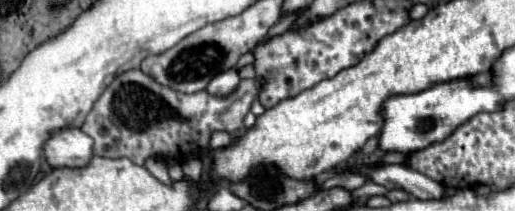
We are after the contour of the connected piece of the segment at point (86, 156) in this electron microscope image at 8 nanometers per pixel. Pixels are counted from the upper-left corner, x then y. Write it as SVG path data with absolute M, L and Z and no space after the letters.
M65 128L45 142L43 154L53 168L83 168L93 158L93 138L79 128Z

